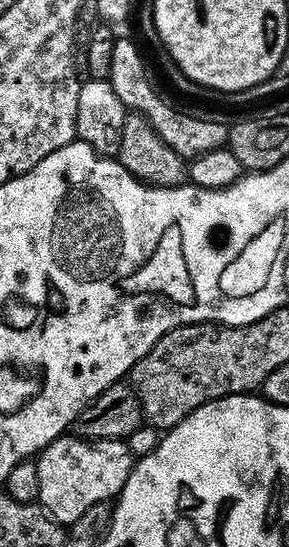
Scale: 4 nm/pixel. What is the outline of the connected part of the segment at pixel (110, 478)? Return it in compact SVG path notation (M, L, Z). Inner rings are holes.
M61 436L50 441L35 461L39 484L38 504L60 525L74 526L85 511L96 508L97 503L118 496L134 462L126 442L122 440Z

